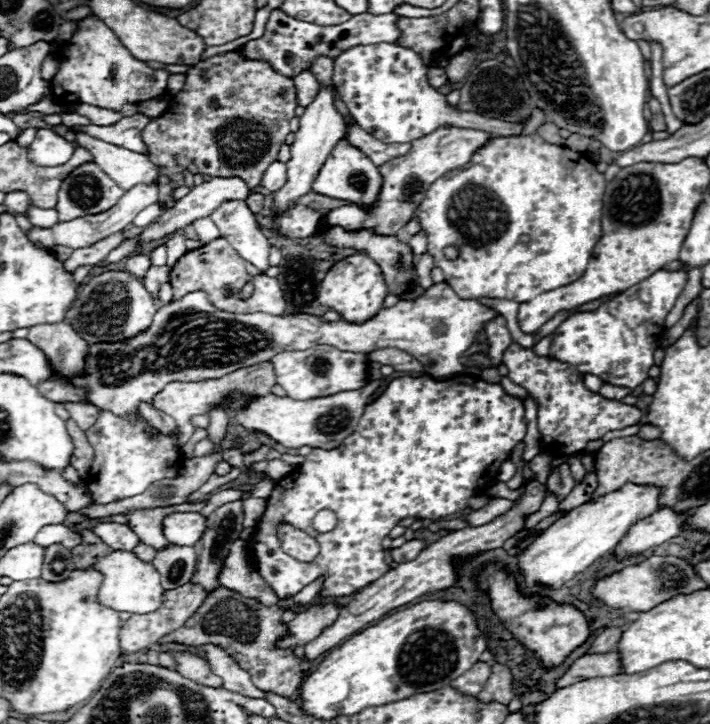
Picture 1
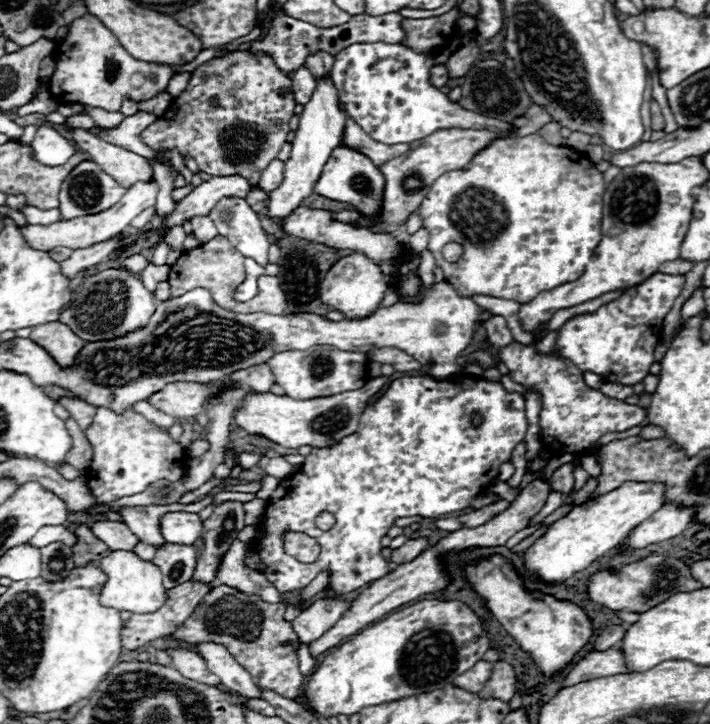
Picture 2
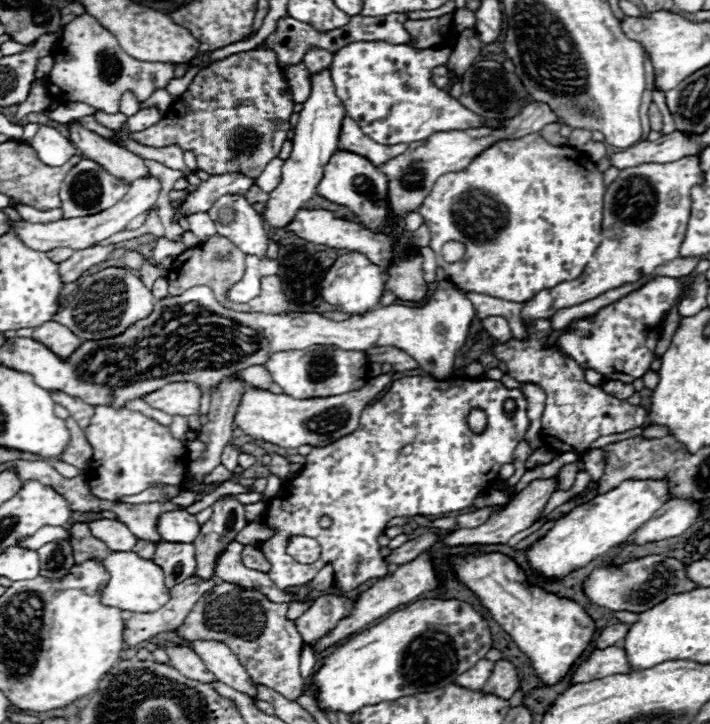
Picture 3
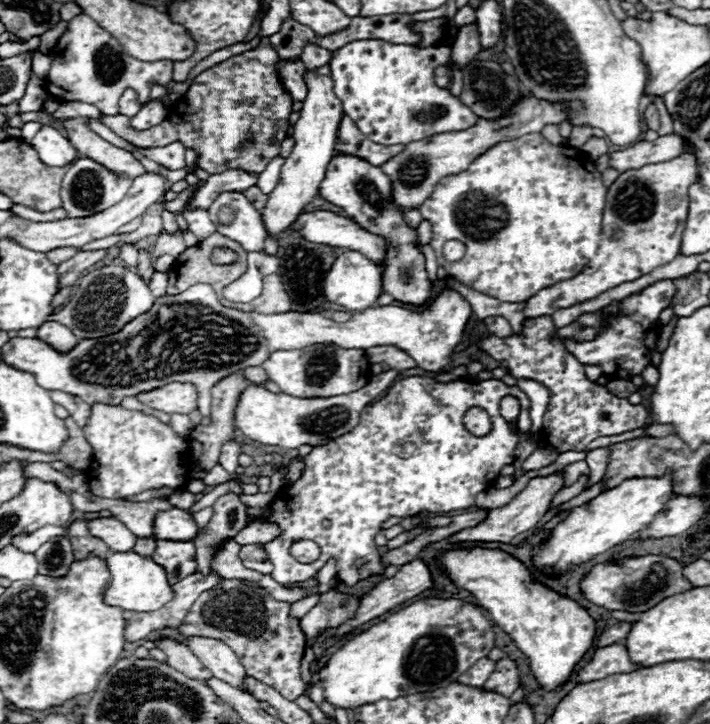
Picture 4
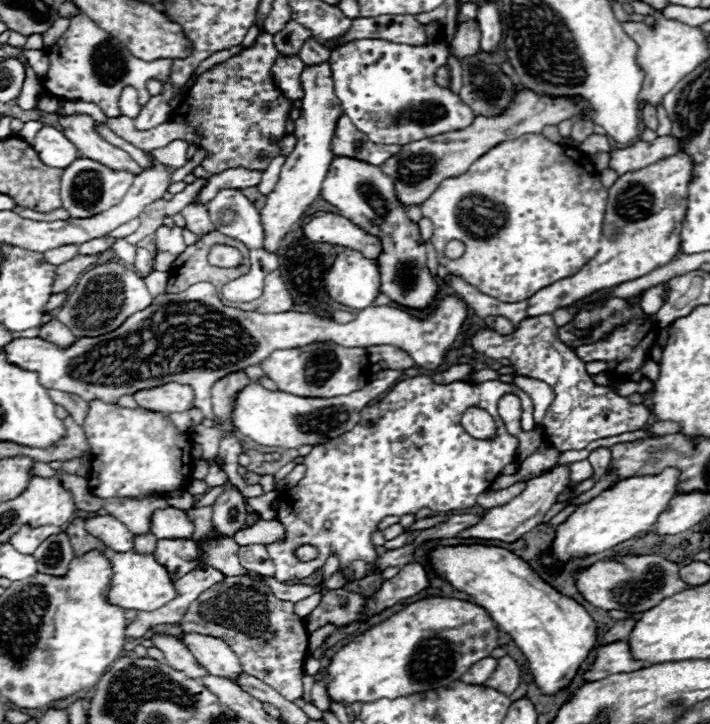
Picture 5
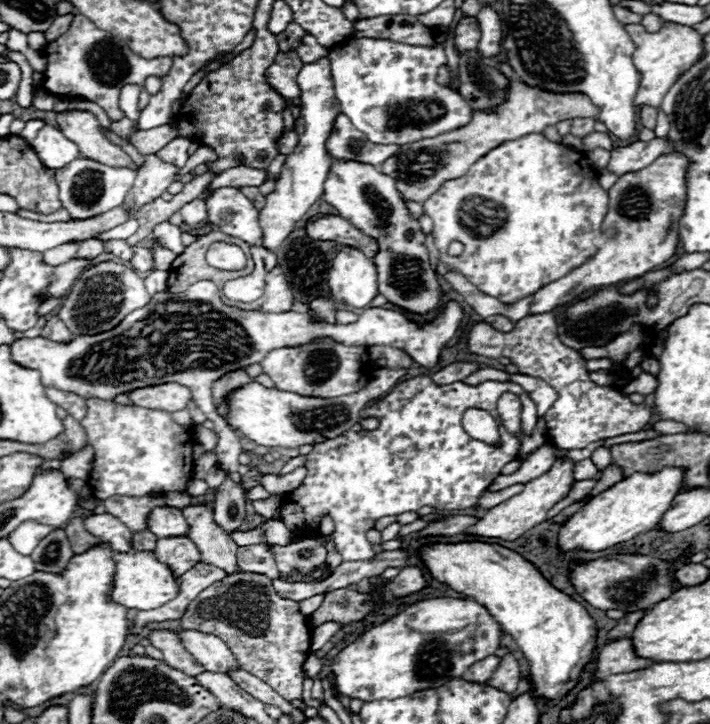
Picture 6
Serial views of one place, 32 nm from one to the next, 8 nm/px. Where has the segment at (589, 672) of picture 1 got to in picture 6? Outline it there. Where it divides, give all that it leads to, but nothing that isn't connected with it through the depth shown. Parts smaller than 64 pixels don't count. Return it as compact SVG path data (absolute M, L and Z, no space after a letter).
M626 636L626 638L618 638L614 642L608 642L606 646L602 646L598 650L594 678L606 678L610 674L634 672L634 670L642 670L650 664L652 664L652 660L644 660L634 654L630 636Z

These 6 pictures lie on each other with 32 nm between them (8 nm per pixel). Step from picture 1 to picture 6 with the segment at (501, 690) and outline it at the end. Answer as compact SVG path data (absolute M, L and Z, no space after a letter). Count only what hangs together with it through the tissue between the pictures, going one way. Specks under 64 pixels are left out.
M506 654L486 684L502 690L506 694L512 694L516 690L518 682L520 682L520 666L512 654Z

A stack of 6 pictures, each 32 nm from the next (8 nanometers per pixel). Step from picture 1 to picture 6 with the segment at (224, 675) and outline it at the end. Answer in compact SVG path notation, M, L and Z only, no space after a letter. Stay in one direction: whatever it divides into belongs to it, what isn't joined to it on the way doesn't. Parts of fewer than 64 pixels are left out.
M182 630L178 632L180 642L186 646L186 650L208 670L208 672L220 672L228 674L230 670L240 668L236 656L230 652L230 648L212 634L202 634L196 630Z

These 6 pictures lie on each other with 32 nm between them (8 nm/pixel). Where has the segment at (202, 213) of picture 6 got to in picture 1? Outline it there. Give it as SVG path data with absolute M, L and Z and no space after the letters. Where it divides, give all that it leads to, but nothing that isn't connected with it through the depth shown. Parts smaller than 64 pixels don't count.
M202 218L200 222L194 222L194 230L198 232L200 236L200 242L206 244L206 242L212 242L216 238L220 238L220 232L216 228L216 224L210 220L210 218Z

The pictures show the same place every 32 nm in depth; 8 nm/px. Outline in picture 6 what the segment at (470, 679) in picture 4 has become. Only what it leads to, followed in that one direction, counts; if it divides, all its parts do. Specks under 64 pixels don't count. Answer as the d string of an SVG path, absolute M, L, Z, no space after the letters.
M488 656L488 658L484 658L484 660L472 664L472 666L464 672L462 678L464 678L466 682L486 682L486 680L492 676L492 672L498 668L498 664L500 664L500 658L498 658L498 656Z

